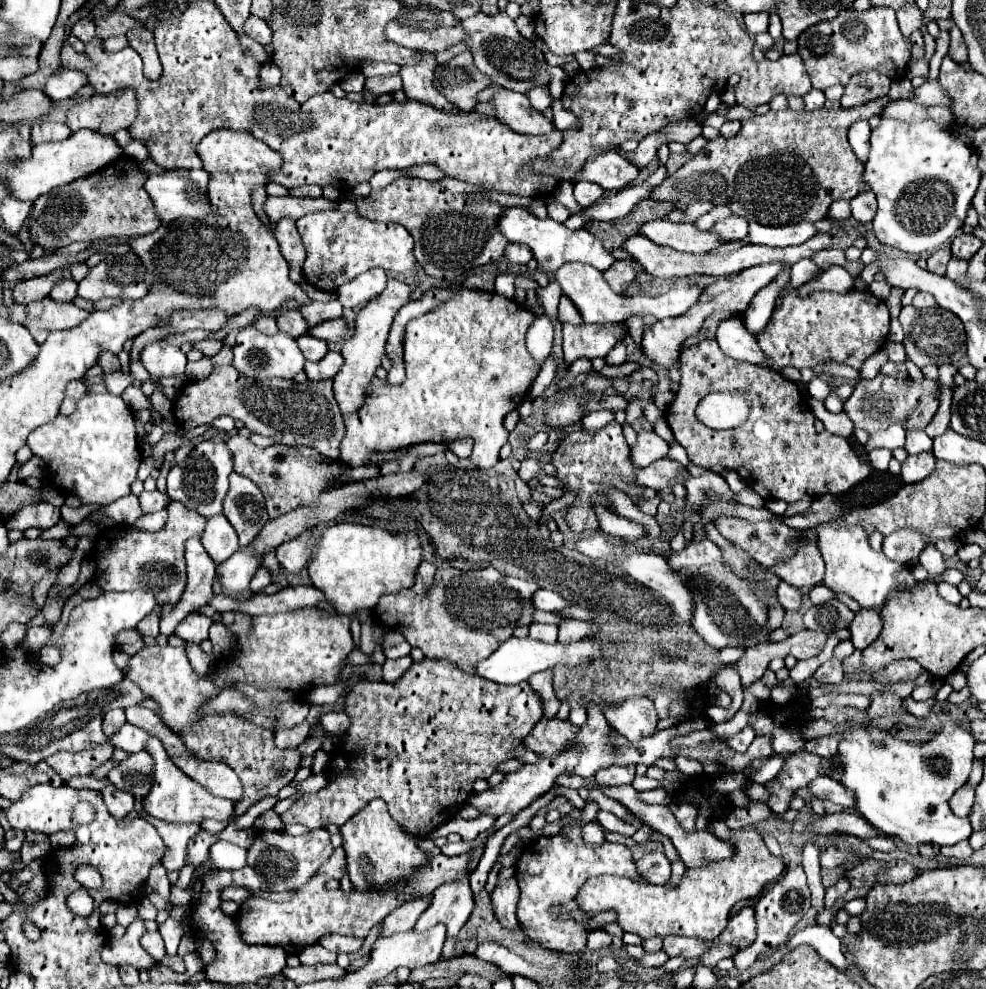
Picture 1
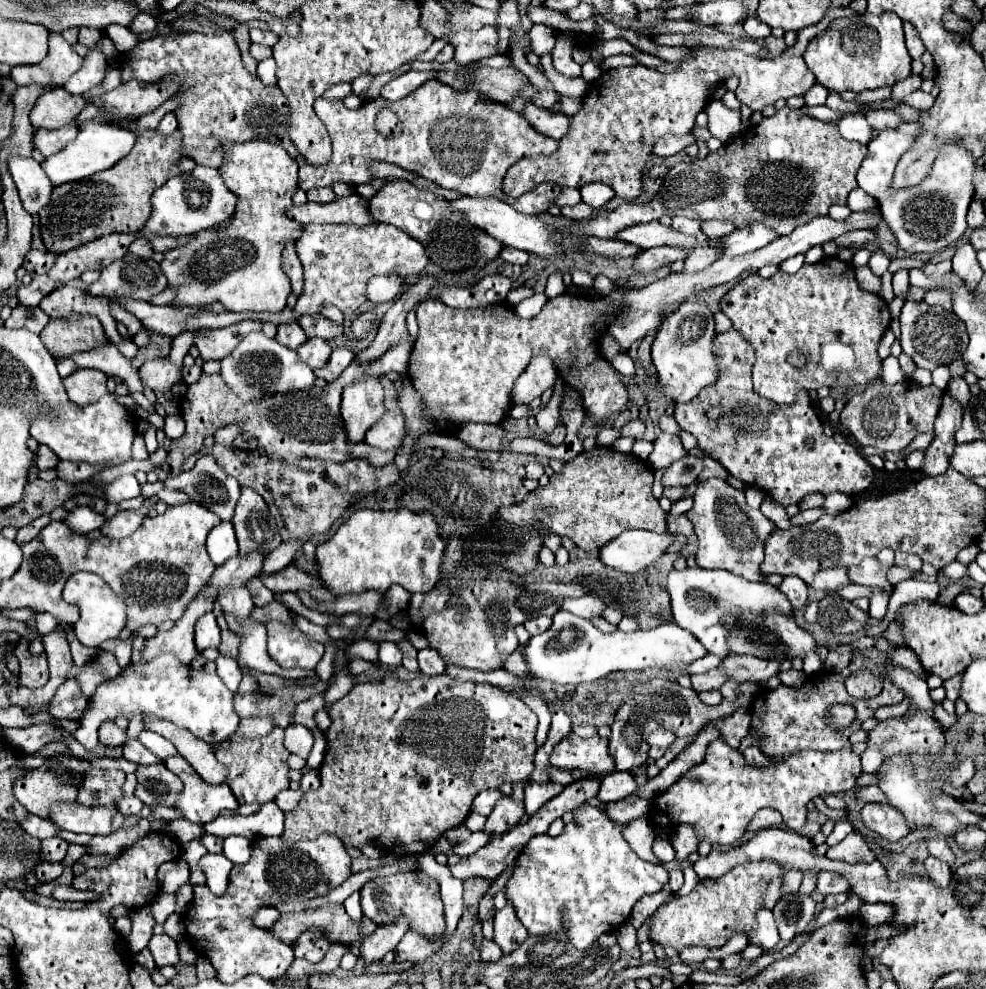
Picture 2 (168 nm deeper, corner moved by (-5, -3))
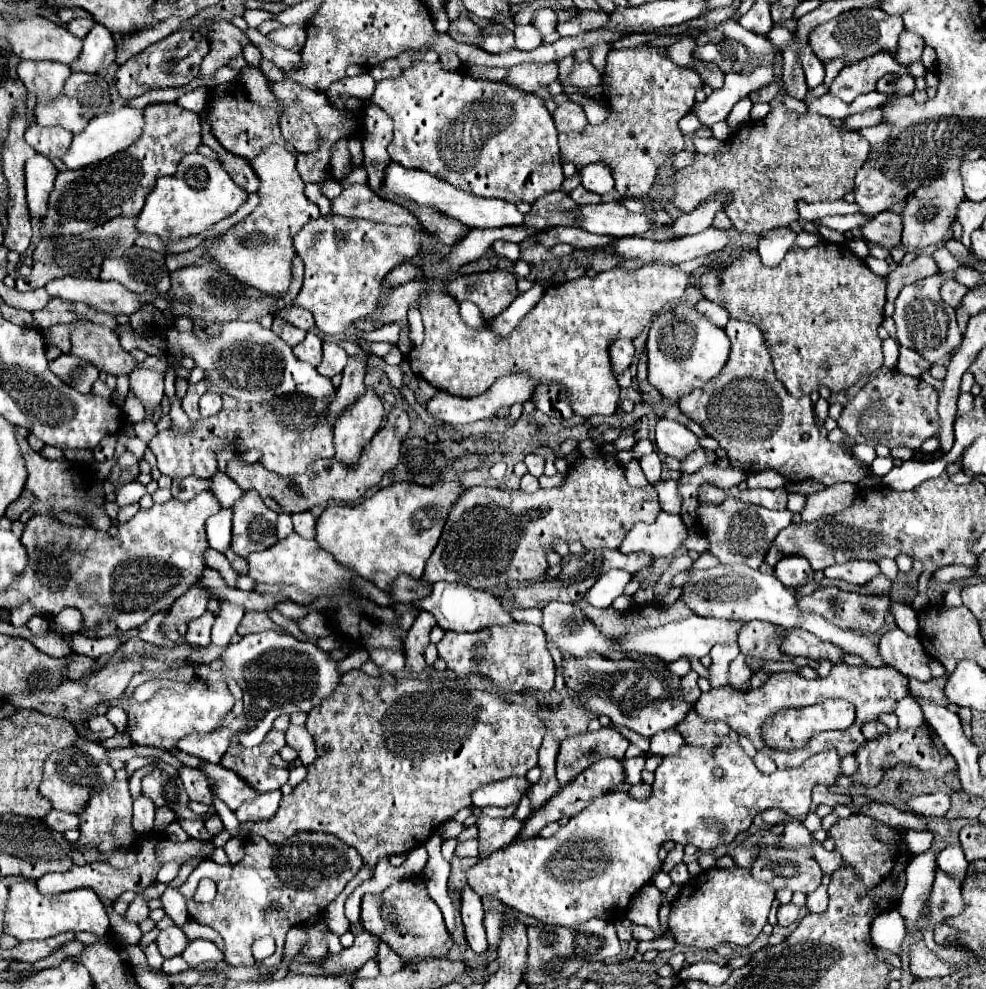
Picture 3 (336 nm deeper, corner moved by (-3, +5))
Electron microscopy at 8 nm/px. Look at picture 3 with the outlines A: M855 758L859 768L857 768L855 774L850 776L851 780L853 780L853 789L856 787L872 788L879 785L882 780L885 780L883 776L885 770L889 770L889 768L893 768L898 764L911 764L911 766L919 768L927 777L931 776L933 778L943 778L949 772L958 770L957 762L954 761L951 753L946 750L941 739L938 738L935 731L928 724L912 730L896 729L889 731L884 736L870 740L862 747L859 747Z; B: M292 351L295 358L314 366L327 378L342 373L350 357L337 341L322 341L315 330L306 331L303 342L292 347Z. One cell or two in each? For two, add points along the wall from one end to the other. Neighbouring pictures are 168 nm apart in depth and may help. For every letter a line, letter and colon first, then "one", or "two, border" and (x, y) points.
A: one
B: two, border (322, 341), (321, 360), (316, 368)

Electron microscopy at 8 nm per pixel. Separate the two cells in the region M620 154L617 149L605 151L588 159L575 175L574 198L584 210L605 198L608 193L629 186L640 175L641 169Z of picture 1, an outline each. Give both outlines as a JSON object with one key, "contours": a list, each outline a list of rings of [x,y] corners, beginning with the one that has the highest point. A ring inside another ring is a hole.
{"contours":[[[[612,149],[588,159],[573,182],[598,183],[607,193],[624,189],[637,179],[641,169],[620,154],[617,149]]],[[[577,181],[574,184],[574,198],[579,205],[586,210],[591,205],[595,205],[596,202],[605,198],[608,193],[603,187],[598,186],[598,183],[592,183],[590,181]]]]}

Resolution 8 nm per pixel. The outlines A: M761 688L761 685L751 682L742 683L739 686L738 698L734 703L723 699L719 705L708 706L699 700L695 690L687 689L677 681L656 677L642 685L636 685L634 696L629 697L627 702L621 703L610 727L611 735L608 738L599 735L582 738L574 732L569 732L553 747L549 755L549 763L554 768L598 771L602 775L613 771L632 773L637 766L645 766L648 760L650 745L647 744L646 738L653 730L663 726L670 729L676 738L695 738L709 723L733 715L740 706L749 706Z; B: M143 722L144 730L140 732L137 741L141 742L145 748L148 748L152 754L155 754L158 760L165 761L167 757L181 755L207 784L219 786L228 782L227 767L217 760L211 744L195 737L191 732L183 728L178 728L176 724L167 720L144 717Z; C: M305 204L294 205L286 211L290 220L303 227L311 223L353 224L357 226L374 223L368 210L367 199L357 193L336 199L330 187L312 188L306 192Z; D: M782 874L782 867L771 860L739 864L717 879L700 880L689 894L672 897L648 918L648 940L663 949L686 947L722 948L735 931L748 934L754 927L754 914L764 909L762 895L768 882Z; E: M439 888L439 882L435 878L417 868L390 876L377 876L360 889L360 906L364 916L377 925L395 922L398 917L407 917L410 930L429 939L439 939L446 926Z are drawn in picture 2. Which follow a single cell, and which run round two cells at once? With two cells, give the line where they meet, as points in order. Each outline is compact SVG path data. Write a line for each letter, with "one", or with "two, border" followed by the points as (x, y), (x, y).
A: two, border (608, 738), (607, 750), (613, 760), (615, 770)
B: two, border (144, 729), (150, 729), (162, 735), (176, 749), (178, 754)
C: two, border (335, 199), (325, 202), (308, 201)
D: one
E: one

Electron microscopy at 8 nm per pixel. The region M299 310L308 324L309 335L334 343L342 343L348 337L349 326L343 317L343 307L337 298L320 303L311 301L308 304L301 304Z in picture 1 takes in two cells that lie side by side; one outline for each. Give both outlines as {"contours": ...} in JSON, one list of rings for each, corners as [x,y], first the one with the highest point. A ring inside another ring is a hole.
{"contours":[[[[335,297],[320,303],[311,301],[301,304],[299,310],[309,329],[343,316],[343,307]]],[[[342,316],[339,319],[325,321],[321,325],[316,325],[316,327],[309,329],[307,333],[317,339],[322,339],[322,341],[342,343],[348,337],[348,328],[348,323],[345,317]]]]}

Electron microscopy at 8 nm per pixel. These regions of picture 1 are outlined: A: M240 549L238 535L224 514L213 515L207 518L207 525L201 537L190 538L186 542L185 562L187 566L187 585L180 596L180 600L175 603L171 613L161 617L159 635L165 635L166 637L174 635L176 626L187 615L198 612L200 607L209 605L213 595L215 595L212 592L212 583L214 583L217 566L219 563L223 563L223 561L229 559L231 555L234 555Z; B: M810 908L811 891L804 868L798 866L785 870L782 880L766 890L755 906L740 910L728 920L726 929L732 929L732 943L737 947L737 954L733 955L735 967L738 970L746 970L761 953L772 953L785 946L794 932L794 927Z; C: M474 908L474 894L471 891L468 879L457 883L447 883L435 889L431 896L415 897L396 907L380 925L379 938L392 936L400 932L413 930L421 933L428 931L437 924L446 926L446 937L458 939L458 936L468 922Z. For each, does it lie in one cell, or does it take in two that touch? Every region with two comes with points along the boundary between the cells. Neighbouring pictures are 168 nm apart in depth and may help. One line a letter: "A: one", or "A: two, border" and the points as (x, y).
A: two, border (200, 537), (205, 553), (217, 565)
B: two, border (753, 907), (756, 937), (752, 944), (737, 950)
C: two, border (431, 896), (428, 906), (415, 921), (413, 929)

